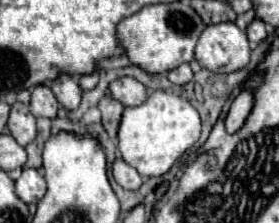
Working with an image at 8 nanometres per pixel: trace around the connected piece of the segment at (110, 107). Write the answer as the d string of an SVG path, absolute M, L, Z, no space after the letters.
M105 95L101 101L99 101L99 109L103 113L103 127L105 131L109 133L111 139L117 137L117 129L119 129L119 123L121 123L121 115L125 111L125 105L121 105L121 101Z

